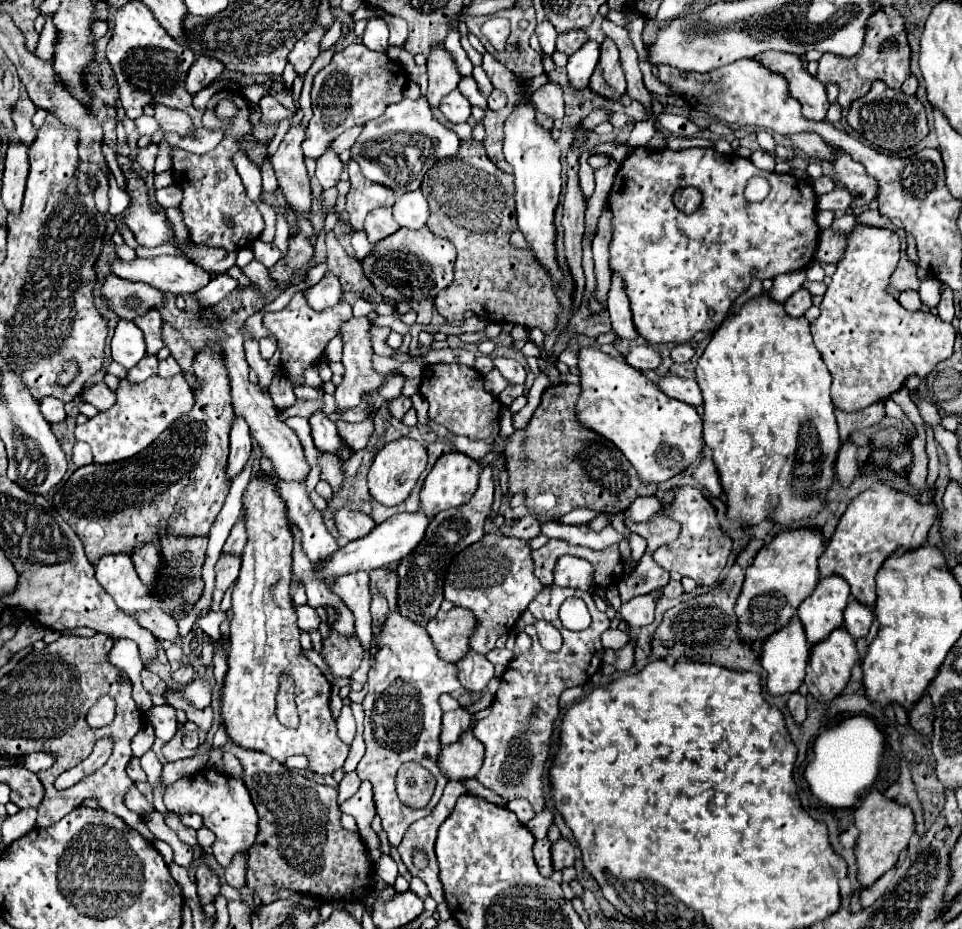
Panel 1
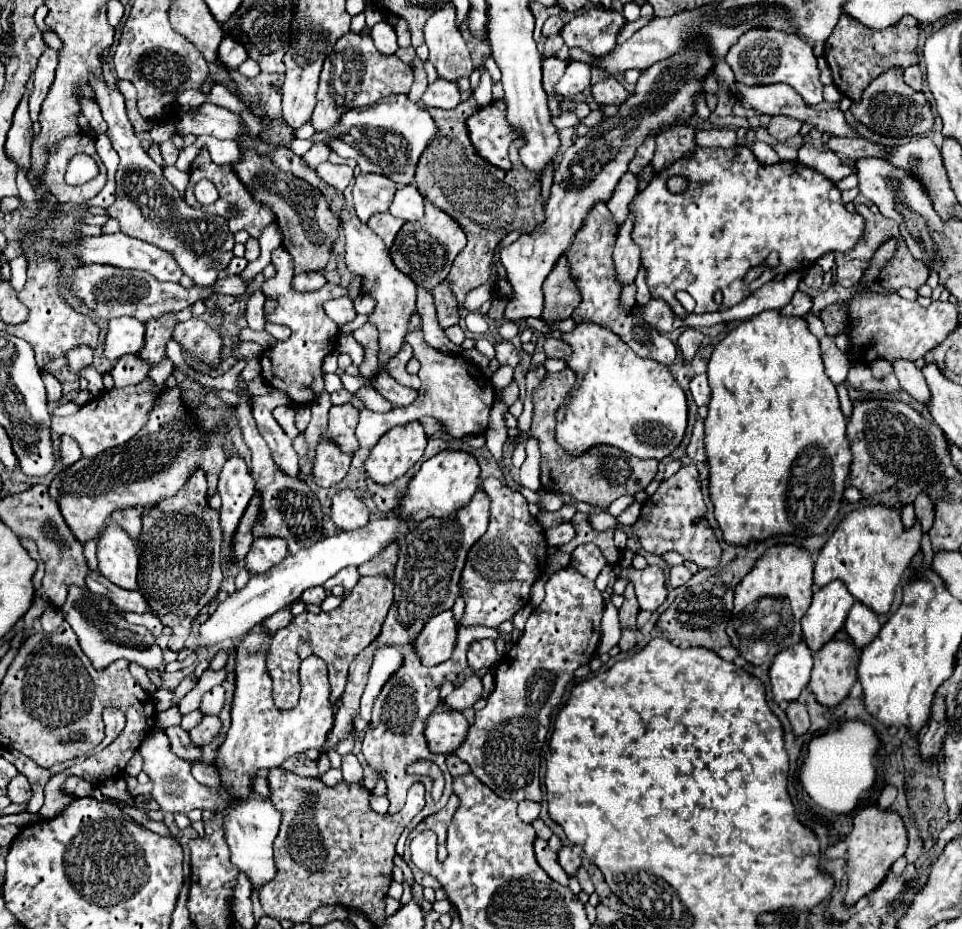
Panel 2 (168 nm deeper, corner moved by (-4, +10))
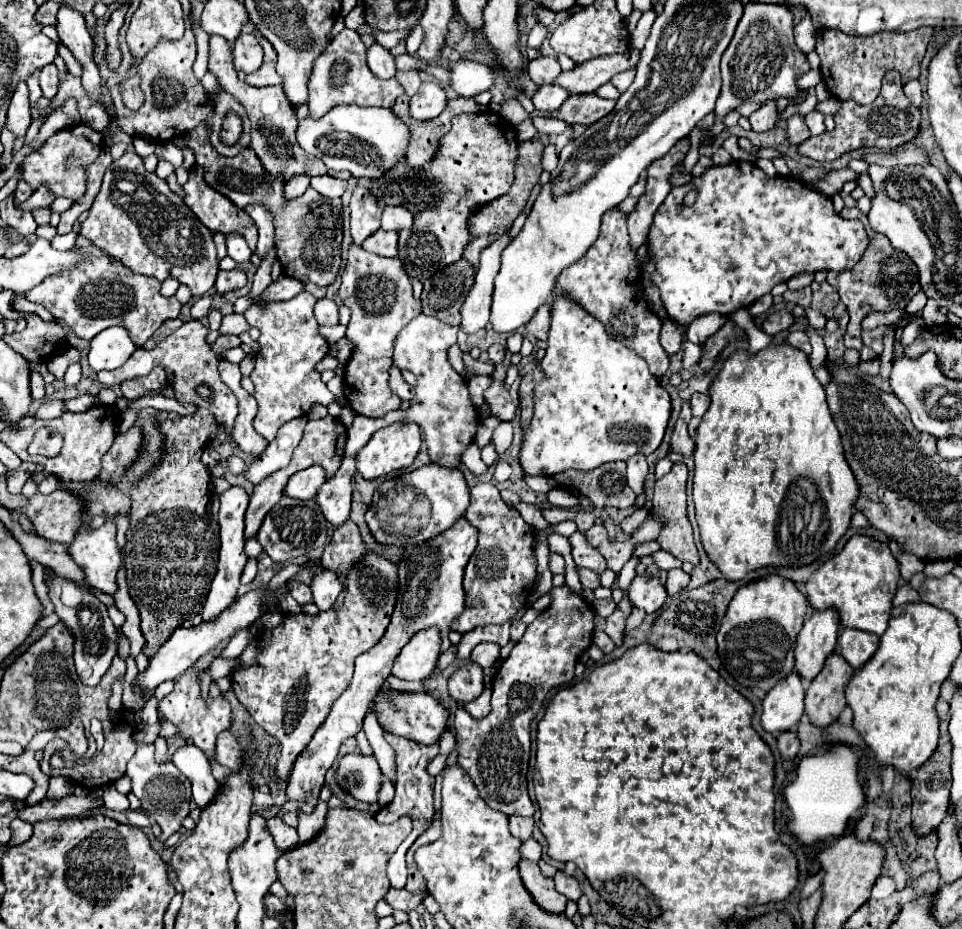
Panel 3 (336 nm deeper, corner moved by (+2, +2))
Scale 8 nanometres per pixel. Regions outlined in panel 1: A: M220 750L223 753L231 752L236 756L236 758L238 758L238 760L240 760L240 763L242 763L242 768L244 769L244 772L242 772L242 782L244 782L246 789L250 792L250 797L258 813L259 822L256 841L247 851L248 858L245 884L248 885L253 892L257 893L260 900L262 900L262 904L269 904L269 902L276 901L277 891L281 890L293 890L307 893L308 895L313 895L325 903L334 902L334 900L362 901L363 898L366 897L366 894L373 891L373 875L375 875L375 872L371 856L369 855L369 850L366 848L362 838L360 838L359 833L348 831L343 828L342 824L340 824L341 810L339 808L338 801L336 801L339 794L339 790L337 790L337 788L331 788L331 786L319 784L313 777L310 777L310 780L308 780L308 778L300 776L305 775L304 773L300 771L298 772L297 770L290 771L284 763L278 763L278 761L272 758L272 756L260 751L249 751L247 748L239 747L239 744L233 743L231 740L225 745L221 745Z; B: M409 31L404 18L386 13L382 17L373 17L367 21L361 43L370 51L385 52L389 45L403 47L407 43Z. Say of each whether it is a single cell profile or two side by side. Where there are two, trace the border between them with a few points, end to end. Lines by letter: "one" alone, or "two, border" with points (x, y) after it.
A: one
B: two, border (382, 17), (388, 29), (389, 44)

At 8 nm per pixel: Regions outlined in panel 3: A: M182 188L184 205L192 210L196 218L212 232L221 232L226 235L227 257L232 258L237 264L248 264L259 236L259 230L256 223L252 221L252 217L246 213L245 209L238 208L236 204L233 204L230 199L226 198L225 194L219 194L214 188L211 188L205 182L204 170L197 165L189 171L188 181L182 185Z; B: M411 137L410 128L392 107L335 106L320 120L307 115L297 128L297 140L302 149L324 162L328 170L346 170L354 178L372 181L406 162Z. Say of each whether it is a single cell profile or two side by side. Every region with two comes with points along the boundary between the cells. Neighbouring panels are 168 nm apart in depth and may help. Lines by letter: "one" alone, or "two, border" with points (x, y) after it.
A: two, border (226, 235), (233, 232), (239, 234), (253, 250)
B: one

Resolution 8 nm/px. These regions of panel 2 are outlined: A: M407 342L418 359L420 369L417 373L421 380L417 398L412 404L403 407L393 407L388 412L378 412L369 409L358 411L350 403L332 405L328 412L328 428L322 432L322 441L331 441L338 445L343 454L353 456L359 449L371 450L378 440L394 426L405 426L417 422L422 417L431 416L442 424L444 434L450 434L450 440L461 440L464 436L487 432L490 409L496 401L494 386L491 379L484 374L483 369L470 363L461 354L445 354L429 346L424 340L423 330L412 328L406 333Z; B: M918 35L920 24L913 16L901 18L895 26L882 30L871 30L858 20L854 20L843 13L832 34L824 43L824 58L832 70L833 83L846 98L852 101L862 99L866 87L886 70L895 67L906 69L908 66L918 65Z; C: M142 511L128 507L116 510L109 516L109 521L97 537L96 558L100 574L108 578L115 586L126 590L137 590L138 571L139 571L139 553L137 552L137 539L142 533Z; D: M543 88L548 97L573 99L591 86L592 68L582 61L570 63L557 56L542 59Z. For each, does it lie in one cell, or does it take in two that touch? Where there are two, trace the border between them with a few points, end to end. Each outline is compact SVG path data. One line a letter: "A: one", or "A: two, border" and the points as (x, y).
A: two, border (360, 411), (354, 431), (359, 448)
B: one
C: two, border (110, 520), (117, 523), (136, 541)
D: two, border (568, 63), (562, 75), (553, 84), (553, 95)

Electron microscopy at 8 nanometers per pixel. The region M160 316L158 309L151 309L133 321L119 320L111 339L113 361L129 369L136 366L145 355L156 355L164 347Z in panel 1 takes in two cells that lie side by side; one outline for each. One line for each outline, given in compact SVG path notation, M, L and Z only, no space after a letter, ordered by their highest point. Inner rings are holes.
M158 309L146 311L145 315L139 315L135 318L134 324L140 328L145 338L147 355L156 355L158 350L164 347L164 341L161 338L161 326L163 324Z
M119 320L111 342L111 358L126 369L133 368L147 355L143 332L134 321Z

